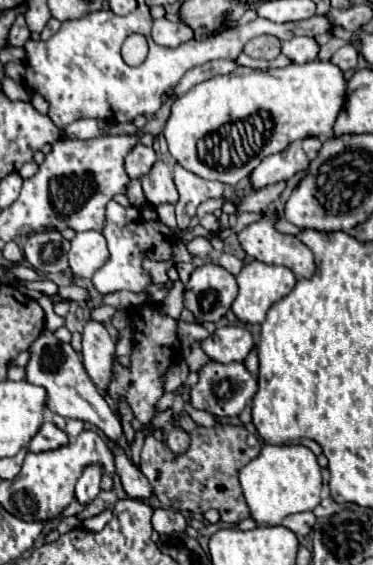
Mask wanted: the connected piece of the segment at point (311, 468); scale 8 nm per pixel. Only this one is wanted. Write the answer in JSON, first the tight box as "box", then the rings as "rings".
{"box":[239,444,321,526],"rings":[[[265,444],[259,456],[241,468],[239,482],[251,510],[251,518],[259,524],[277,526],[285,516],[313,510],[321,502],[321,468],[315,454],[301,444]]]}

